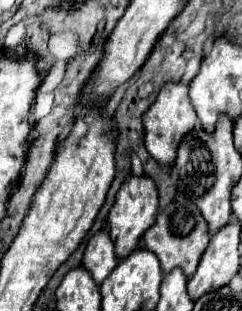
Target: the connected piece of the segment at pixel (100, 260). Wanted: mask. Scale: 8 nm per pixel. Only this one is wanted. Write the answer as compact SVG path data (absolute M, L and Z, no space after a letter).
M101 229L87 241L85 255L83 255L83 267L87 267L93 279L101 283L115 265L117 265L117 255L113 251L113 241L107 229Z

